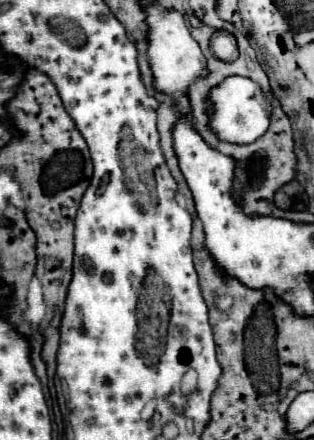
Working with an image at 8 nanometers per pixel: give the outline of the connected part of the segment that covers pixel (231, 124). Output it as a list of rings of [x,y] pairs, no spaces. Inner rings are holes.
[[[239,75],[225,77],[221,85],[213,87],[209,91],[209,129],[225,141],[225,143],[235,143],[235,145],[247,145],[259,139],[267,129],[269,129],[269,101],[265,99],[263,103],[263,91],[261,87]]]

